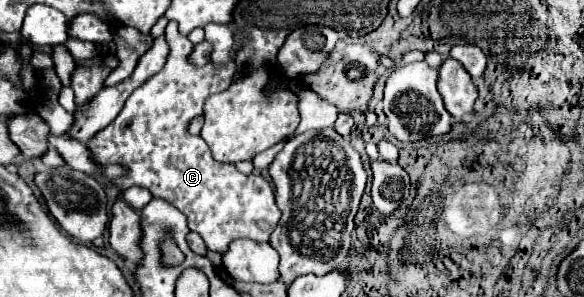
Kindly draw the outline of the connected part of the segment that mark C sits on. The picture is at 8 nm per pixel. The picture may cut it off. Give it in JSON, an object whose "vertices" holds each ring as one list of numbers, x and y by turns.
{"vertices":[[169,20,165,28,165,36,169,42,169,56,163,70,151,76,143,86,139,86,127,98,121,114,107,128,97,132,93,140,87,142,89,150,93,150,93,158,97,158,97,162,101,164,117,162,129,168,129,176,115,180,119,190,127,190,129,186,143,186,155,198,163,198,169,204,173,204,177,210,181,210,187,216,189,228,205,240,209,250,225,254,225,248,235,238,251,238,255,242,267,242,269,234,275,230,281,218,281,210,277,208,273,188,269,186,269,182,263,176,241,174,233,164,217,162,211,156,211,150,201,136,187,134,189,120,203,114,205,98,225,90,231,84,231,76,235,74,235,62,231,60,225,66,207,64,205,68,195,68,187,62,187,56,193,50,193,44,187,40,187,36,181,36,177,32,177,22]]}

